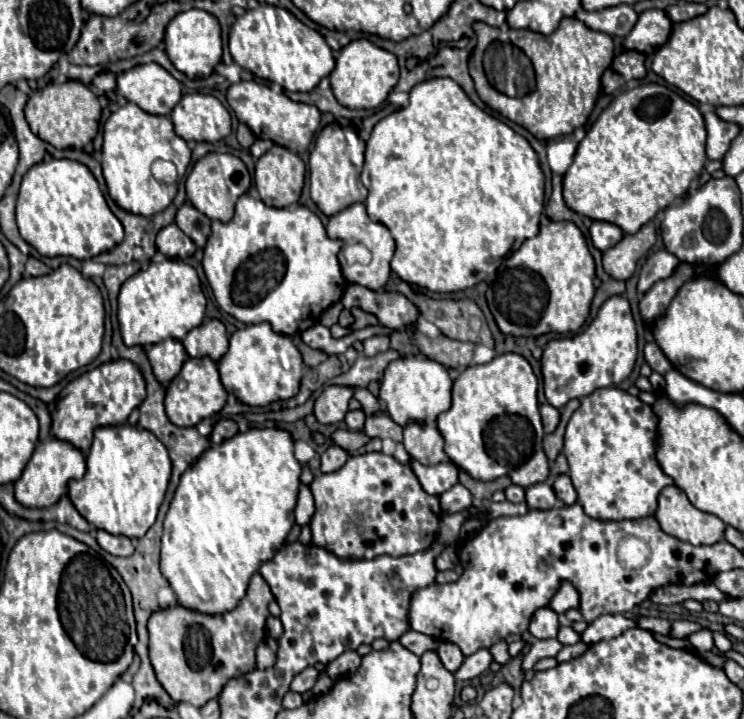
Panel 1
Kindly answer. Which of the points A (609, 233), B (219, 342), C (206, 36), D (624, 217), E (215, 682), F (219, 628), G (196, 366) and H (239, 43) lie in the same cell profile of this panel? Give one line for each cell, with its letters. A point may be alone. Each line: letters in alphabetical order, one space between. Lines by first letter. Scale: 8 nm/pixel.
A
B
C
D
E F
G
H

